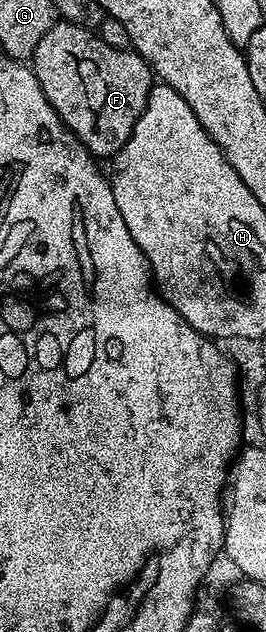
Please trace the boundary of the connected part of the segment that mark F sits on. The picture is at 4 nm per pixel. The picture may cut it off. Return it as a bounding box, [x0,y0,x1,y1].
[31,21,155,161]

